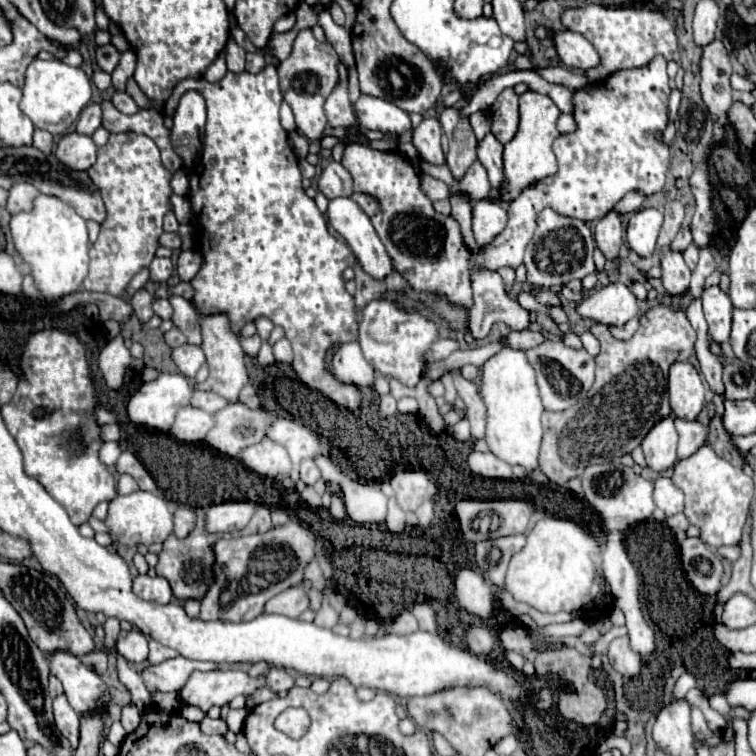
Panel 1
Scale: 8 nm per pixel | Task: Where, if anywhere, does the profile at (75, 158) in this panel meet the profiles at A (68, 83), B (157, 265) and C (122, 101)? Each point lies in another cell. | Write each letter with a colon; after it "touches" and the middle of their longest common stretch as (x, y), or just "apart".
A: touches (66, 132)
B: apart
C: apart

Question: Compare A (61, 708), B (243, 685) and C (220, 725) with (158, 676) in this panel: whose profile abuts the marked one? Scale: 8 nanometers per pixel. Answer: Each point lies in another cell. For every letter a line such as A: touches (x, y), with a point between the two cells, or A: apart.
A: apart
B: touches (196, 670)
C: apart

